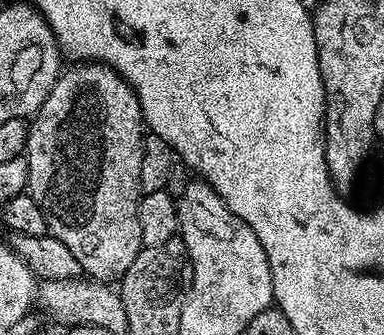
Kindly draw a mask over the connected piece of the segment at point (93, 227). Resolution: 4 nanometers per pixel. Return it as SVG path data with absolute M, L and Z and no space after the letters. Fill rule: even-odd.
M102 62L71 64L60 73L45 104L30 119L25 157L29 176L26 193L43 209L51 237L61 240L81 264L83 274L103 283L122 279L143 249L139 200L145 123L135 89Z

